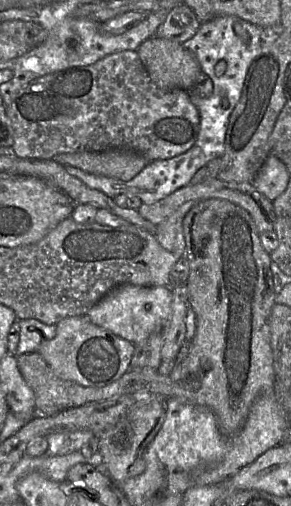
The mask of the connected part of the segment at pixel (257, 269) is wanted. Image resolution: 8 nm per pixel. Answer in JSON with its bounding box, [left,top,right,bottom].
[16,198,275,437]

